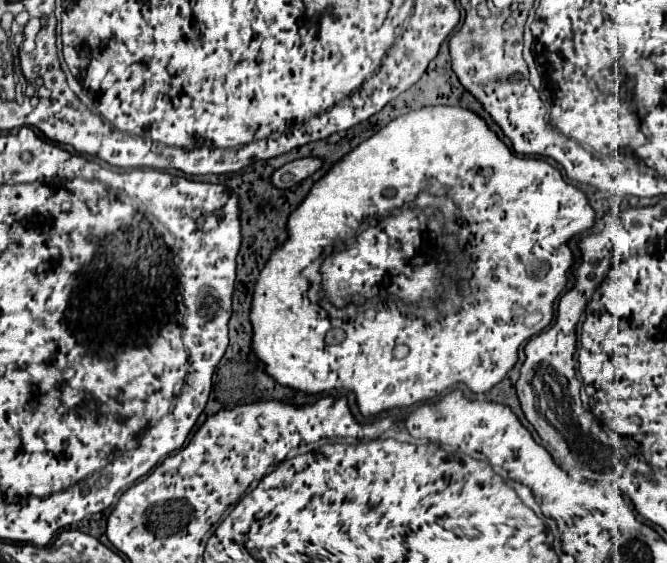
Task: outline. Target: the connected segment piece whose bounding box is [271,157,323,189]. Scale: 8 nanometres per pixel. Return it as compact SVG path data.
M305 157L305 159L295 159L287 165L283 165L279 171L273 173L271 181L281 187L281 189L287 189L287 187L293 187L295 183L307 179L309 175L313 175L315 171L319 171L323 167L323 159L319 157Z

